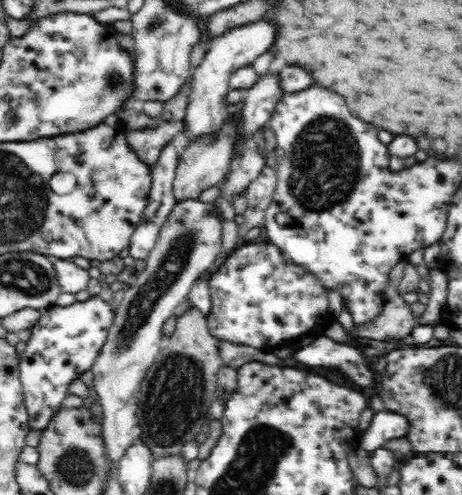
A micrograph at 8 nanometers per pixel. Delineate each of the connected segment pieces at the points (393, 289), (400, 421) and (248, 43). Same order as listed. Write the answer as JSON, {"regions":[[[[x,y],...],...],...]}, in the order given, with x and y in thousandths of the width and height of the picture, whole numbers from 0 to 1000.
{"regions":[[[[879,527],[861,529],[848,541],[848,578],[831,582],[840,610],[831,626],[792,655],[766,655],[760,661],[758,681],[771,685],[801,685],[833,689],[840,685],[874,685],[892,673],[903,659],[900,638],[892,632],[887,616],[861,592],[864,574],[874,560]]],[[[831,828],[812,832],[799,865],[779,875],[777,903],[805,913],[838,889],[881,885],[883,848],[872,838]]],[[[550,44],[537,53],[511,55],[457,79],[442,121],[433,133],[416,139],[411,158],[416,174],[398,242],[396,277],[405,287],[411,287],[409,281],[420,275],[463,271],[481,255],[491,234],[485,194],[498,186],[498,154],[509,141],[545,131],[558,113],[580,105],[580,93],[589,93],[589,53],[580,53],[580,44]]]]}

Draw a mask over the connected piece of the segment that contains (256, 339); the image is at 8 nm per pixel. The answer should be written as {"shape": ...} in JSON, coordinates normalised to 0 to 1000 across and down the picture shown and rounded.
{"shape":[[[567,481],[491,511],[485,531],[450,558],[448,572],[459,608],[446,636],[448,657],[472,691],[595,713],[671,671],[677,685],[706,677],[699,669],[706,659],[727,651],[695,570],[667,543],[617,525],[604,503],[589,505]]]}

